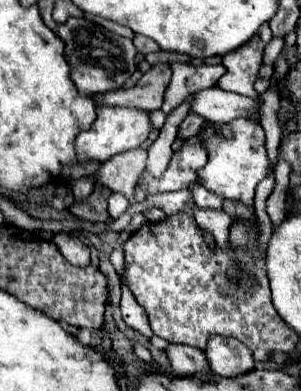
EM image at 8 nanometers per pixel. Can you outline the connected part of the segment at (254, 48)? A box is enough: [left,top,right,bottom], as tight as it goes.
[217,24,273,106]

